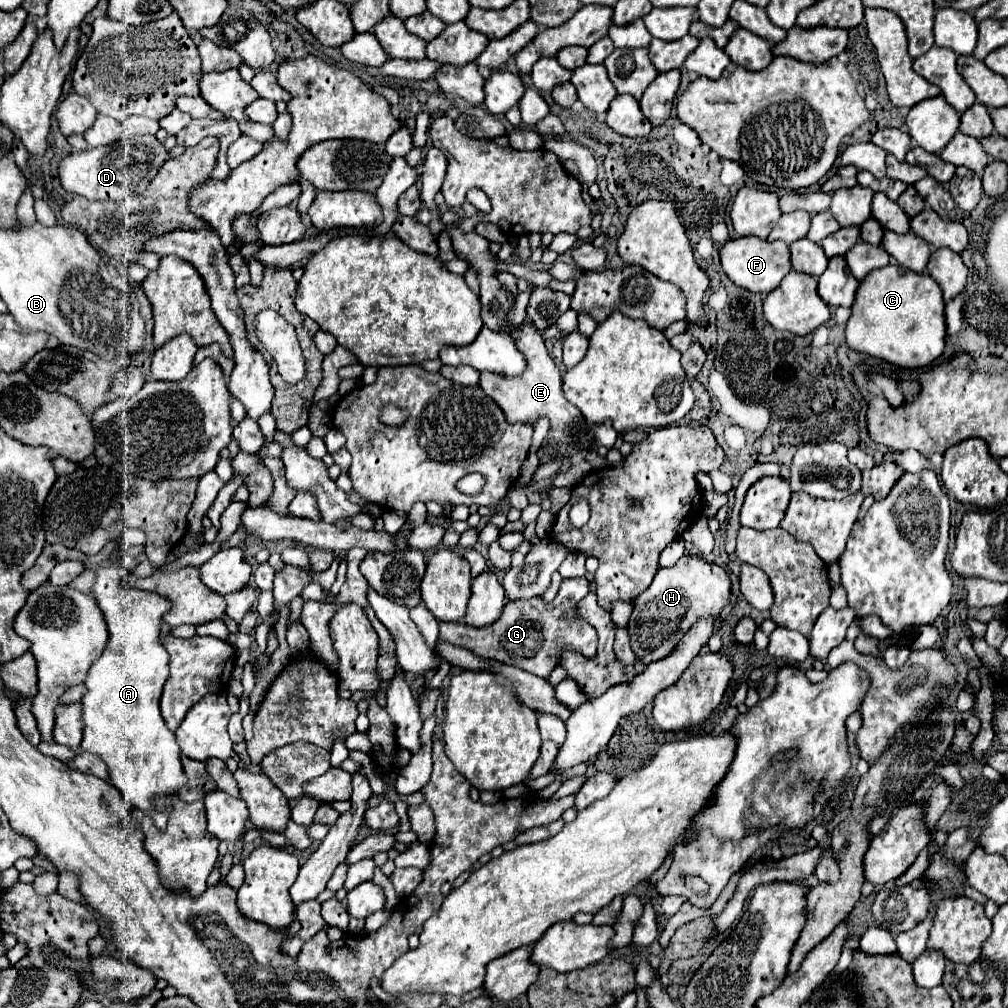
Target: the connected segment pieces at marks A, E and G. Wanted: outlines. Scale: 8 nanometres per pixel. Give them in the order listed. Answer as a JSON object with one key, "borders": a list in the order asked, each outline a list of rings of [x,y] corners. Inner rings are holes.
{"borders":[[[[114,553],[108,561],[104,561],[102,567],[100,567],[96,573],[98,573],[98,577],[96,577],[96,583],[94,583],[94,587],[92,587],[92,595],[94,595],[98,607],[100,607],[102,613],[104,613],[104,619],[106,619],[106,623],[108,623],[110,639],[108,639],[106,649],[104,649],[104,653],[100,655],[100,659],[94,661],[92,667],[88,669],[88,675],[86,675],[86,681],[84,681],[84,685],[86,685],[86,695],[82,697],[84,737],[82,737],[82,745],[80,745],[80,747],[82,747],[82,753],[94,753],[94,755],[102,757],[104,763],[106,763],[106,767],[108,767],[108,775],[110,775],[110,779],[112,779],[112,785],[122,793],[122,797],[124,797],[128,803],[132,803],[132,807],[136,807],[136,809],[140,809],[140,811],[146,811],[146,813],[154,819],[156,827],[158,827],[160,831],[164,831],[164,829],[166,829],[166,821],[168,821],[168,813],[170,813],[170,807],[172,807],[170,797],[176,795],[178,789],[182,789],[182,787],[186,785],[186,775],[184,775],[184,771],[182,771],[182,763],[180,763],[180,747],[178,747],[176,735],[166,727],[166,723],[164,723],[164,719],[162,719],[162,715],[160,715],[160,695],[162,695],[162,685],[164,685],[164,681],[166,681],[166,677],[168,677],[168,653],[166,653],[164,645],[160,643],[160,625],[162,625],[162,615],[170,609],[170,603],[168,603],[164,597],[156,595],[156,593],[126,589],[126,587],[122,585],[124,577],[126,577],[126,571],[124,571],[124,565],[122,565],[122,561],[120,561],[120,557],[118,557],[116,553]],[[160,795],[166,795],[166,797],[168,797],[168,803],[166,803],[166,811],[168,811],[168,813],[162,813],[162,811],[158,811],[158,809],[154,807],[154,801],[156,801],[156,797],[160,797]]],[[[520,325],[514,333],[514,343],[518,343],[518,351],[522,351],[522,355],[526,355],[526,371],[522,375],[516,375],[516,377],[510,377],[510,379],[502,379],[500,375],[486,375],[480,373],[480,387],[484,389],[486,395],[490,395],[500,407],[502,411],[506,413],[506,419],[510,423],[536,423],[540,417],[548,417],[550,419],[550,433],[548,437],[544,439],[542,447],[538,449],[538,459],[540,463],[548,463],[550,461],[550,453],[566,453],[566,445],[568,445],[568,427],[570,423],[572,425],[578,425],[578,419],[580,417],[580,411],[578,407],[570,405],[568,399],[564,399],[564,393],[562,393],[562,375],[560,375],[560,369],[556,367],[554,359],[550,357],[546,345],[544,345],[544,339],[542,335],[528,325]]],[[[584,577],[564,579],[558,595],[552,601],[526,599],[506,603],[502,615],[490,627],[466,627],[466,623],[440,623],[440,637],[452,645],[474,651],[484,659],[502,661],[518,669],[530,671],[542,679],[548,679],[558,665],[562,651],[578,651],[584,657],[592,657],[598,647],[598,635],[590,623],[578,617],[578,603],[588,593],[588,581]]]]}

